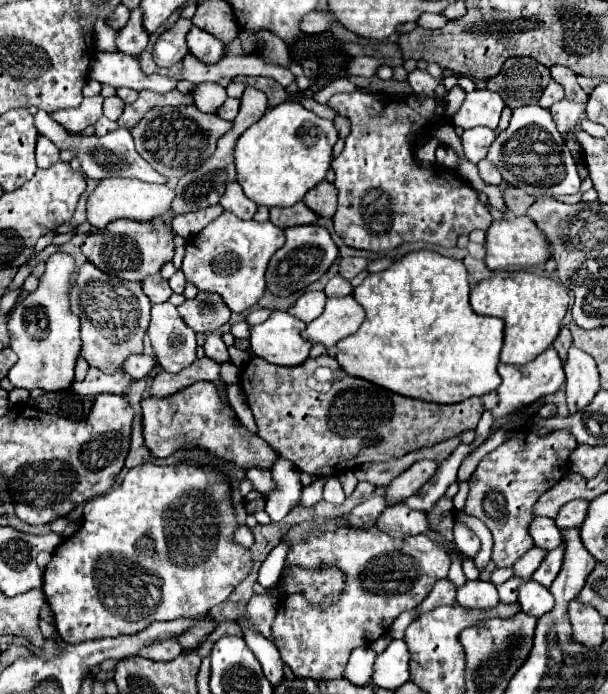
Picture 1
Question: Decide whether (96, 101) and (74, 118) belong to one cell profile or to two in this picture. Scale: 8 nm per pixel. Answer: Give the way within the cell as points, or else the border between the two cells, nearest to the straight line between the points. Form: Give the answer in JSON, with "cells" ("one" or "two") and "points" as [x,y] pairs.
{"cells":"one","points":[[85,112]]}

